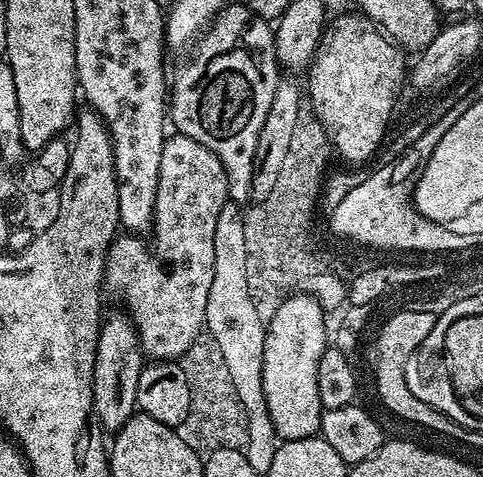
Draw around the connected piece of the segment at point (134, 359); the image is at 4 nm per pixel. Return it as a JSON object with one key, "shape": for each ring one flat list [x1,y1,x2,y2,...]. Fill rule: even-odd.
{"shape":[[107,315,102,327,98,329,98,345,96,346,96,362,92,378,92,394,94,395,93,415,110,434,118,431,132,418,137,409,136,386,140,386,140,374,144,367,144,353,138,342,138,331,129,316]]}

